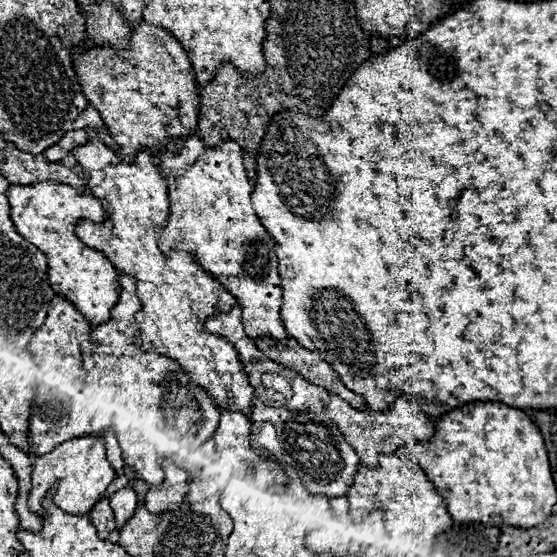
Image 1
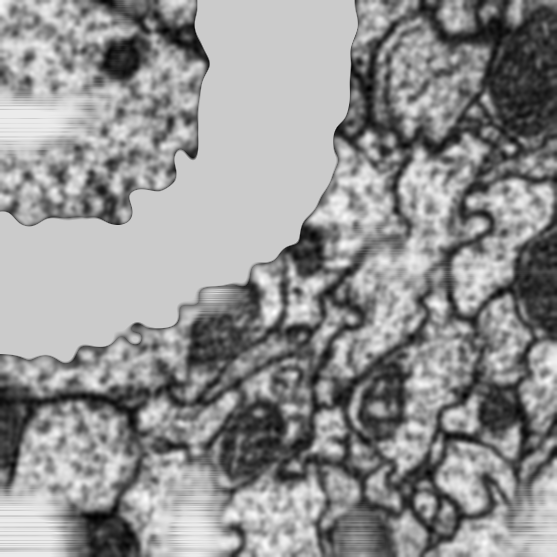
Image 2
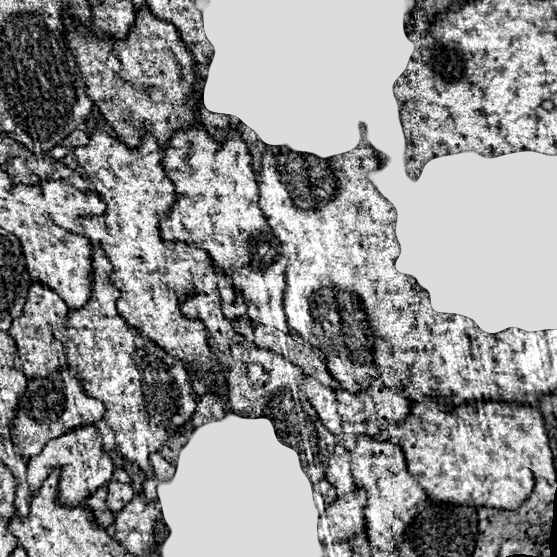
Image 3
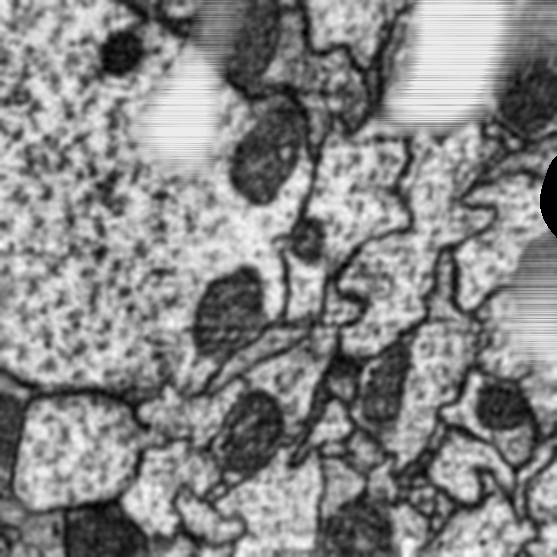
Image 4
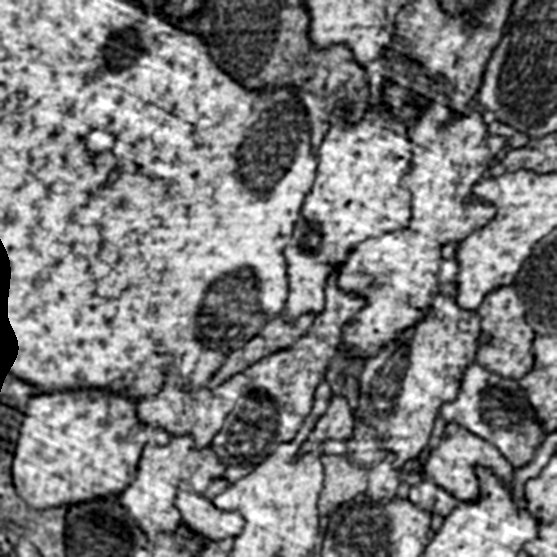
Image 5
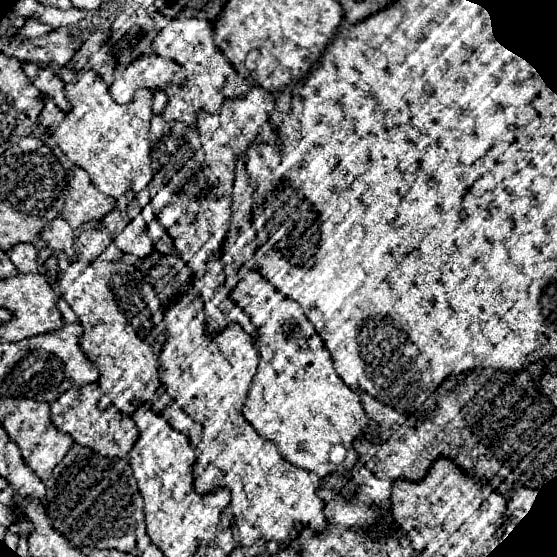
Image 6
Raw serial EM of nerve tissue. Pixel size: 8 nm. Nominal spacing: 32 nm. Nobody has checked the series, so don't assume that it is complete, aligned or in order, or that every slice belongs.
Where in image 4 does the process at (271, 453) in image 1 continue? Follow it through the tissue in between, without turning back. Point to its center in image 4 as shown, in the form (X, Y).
(280, 393)

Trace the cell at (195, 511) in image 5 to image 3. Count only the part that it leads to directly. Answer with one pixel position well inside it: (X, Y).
(344, 518)

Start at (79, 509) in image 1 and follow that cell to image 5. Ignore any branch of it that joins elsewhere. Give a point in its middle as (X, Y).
(452, 465)

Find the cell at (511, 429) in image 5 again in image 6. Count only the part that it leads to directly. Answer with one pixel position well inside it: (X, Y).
(43, 368)

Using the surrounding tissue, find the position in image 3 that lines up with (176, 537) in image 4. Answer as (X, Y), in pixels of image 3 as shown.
(367, 530)

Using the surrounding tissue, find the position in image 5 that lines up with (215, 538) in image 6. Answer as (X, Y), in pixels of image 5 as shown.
(520, 165)

